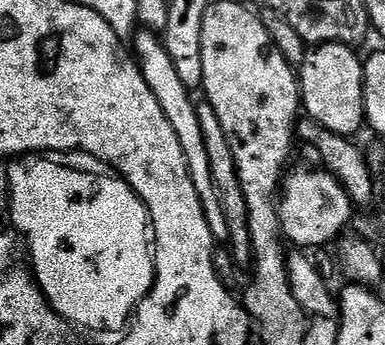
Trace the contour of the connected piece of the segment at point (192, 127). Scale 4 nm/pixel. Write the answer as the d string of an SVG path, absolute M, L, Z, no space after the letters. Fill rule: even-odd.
M141 31L136 34L136 41L135 60L141 67L143 79L147 79L147 87L151 87L151 95L159 99L159 107L163 107L163 115L167 115L167 123L171 123L171 127L175 127L175 135L179 135L179 147L183 147L185 152L191 183L195 183L195 191L205 212L207 227L211 227L214 242L228 242L227 215L223 215L223 203L217 193L215 179L211 175L207 143L203 143L203 127L199 127L198 102L193 101L194 94L185 86L183 79L179 79L179 74L175 72L175 63L171 63L171 55L167 55L164 40L158 34Z

